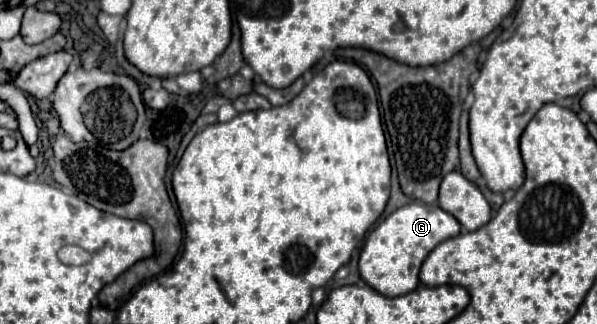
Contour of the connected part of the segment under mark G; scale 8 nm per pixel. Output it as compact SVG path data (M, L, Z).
M407 203L393 211L369 233L359 255L359 275L369 287L383 293L385 297L399 297L403 293L409 293L419 285L419 269L425 257L431 253L431 249L459 233L459 221L441 207Z

